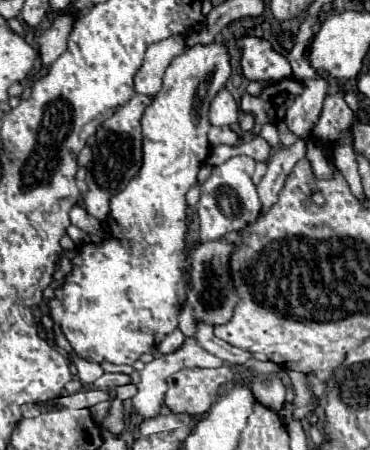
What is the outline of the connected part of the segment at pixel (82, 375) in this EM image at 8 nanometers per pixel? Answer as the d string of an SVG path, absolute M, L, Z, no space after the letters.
M70 352L70 354L72 354L74 366L76 366L76 372L78 372L78 378L82 380L82 384L92 384L94 380L98 380L104 374L104 370L100 368L100 364L88 362L88 360L80 358L80 356L76 356L74 352Z

